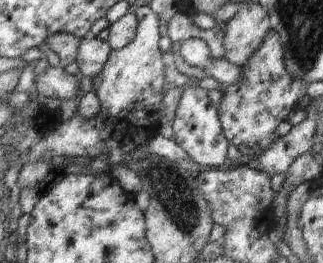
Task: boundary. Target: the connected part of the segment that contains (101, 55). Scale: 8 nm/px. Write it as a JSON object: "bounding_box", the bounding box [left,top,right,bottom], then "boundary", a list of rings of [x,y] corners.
{"bounding_box":[76,37,111,79],"boundary":[[[97,37],[94,39],[81,38],[76,62],[79,70],[84,74],[83,77],[95,79],[101,73],[103,65],[107,63],[111,51],[108,43]]]}

